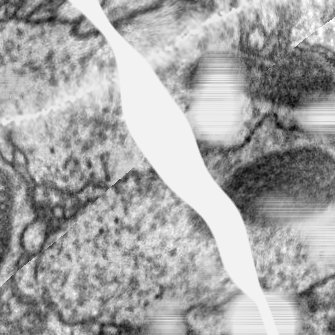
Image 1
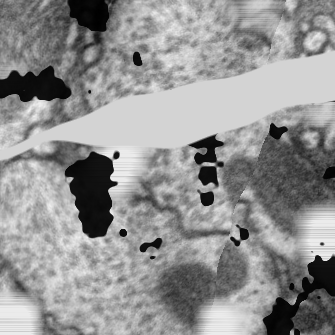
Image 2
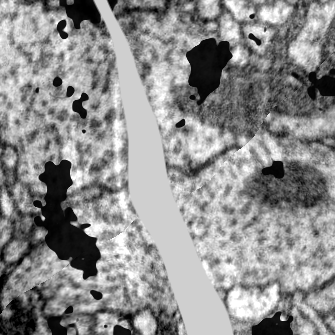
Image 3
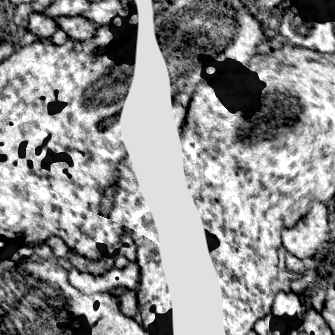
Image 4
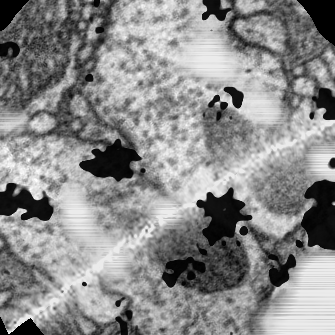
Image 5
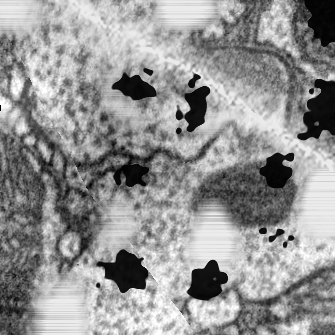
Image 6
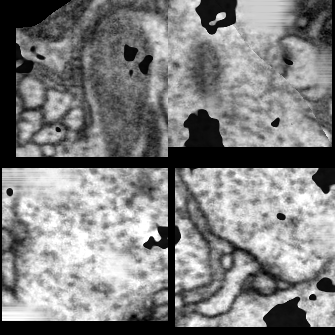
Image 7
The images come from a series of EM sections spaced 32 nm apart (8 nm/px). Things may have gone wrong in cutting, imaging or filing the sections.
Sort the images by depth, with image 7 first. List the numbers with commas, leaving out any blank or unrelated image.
7, 4, 3, 2, 6, 1, 5

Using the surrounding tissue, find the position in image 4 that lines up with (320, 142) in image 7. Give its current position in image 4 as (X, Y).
(270, 254)

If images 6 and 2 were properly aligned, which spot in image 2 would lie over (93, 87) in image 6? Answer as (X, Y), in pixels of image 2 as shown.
(156, 68)

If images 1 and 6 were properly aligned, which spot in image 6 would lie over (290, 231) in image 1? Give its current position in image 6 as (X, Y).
(254, 240)

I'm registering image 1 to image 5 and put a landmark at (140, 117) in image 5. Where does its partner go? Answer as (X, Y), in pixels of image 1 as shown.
(91, 162)

